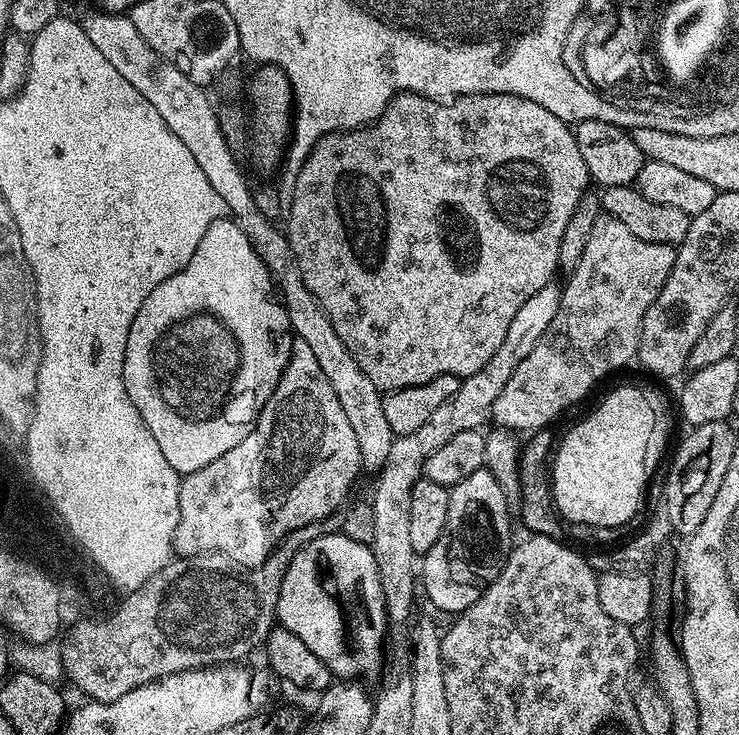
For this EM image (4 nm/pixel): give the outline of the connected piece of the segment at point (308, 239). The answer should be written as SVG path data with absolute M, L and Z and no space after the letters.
M400 92L371 124L353 128L351 132L331 132L312 147L302 170L298 170L292 198L287 205L286 235L290 250L294 250L306 290L310 290L322 310L326 310L334 330L338 330L338 338L342 338L346 350L350 350L354 362L362 366L362 374L366 374L366 378L370 378L381 393L425 384L430 382L430 378L438 378L442 374L461 378L478 374L478 370L494 358L498 346L502 346L514 314L518 314L521 306L538 294L542 286L553 283L555 276L552 275L557 275L560 267L558 246L562 242L562 230L566 230L570 214L574 214L590 185L586 162L582 162L582 153L578 150L576 133L570 124L568 128L568 124L565 117L550 114L546 106L514 94L479 92L454 96L445 102L440 98L420 96L417 92Z

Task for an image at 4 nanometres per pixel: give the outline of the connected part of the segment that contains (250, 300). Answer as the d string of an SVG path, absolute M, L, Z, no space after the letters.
M225 218L210 222L210 230L206 230L202 242L198 242L198 250L194 250L190 262L186 262L186 266L178 270L178 274L166 278L162 286L154 286L154 290L150 290L150 298L146 298L146 302L142 302L141 308L138 309L138 314L134 314L134 326L130 326L130 338L126 338L124 351L126 394L130 394L130 402L134 402L134 410L142 414L142 422L146 422L146 430L154 434L154 442L158 442L166 462L170 462L170 466L174 466L174 470L179 472L181 477L189 476L194 470L202 470L202 466L210 466L214 458L222 458L226 450L234 450L234 446L238 446L238 442L242 442L242 438L250 434L252 425L260 417L260 412L266 406L270 394L274 394L274 386L278 386L286 370L292 353L294 333L283 303L273 295L273 292L273 278L268 273L268 267L262 262L262 258L258 258L254 246L250 246L250 238L242 234L235 220Z

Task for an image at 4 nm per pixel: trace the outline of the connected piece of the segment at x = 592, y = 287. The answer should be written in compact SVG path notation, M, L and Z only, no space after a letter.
M601 214L598 222L594 222L594 230L590 230L590 238L586 241L586 250L582 250L582 258L578 262L578 266L574 266L574 270L567 273L565 280L568 281L563 281L560 305L558 306L558 314L554 314L554 322L550 322L550 326L546 326L546 334L542 334L542 338L538 338L538 346L534 346L534 350L530 350L530 354L526 354L526 358L522 358L522 363L518 366L518 370L514 370L514 374L510 374L510 382L506 382L506 386L502 386L502 394L498 394L498 398L494 398L494 406L490 413L491 423L496 423L493 425L497 429L511 430L517 434L531 434L540 428L549 427L553 423L551 420L558 419L571 404L578 403L603 376L608 376L611 372L618 371L623 364L628 364L631 360L633 363L637 359L636 347L640 341L642 318L646 314L650 302L654 302L654 298L658 298L658 294L662 290L662 286L666 282L666 278L670 274L675 261L676 248L673 245L646 242L642 238L637 238L634 234L630 234L629 228L622 226L622 222L618 222L613 216Z

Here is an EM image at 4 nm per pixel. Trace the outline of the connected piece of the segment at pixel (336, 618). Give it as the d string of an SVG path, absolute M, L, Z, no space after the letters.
M329 532L298 550L294 562L290 562L290 570L286 570L276 614L282 627L302 638L302 642L331 667L333 677L379 674L380 663L384 660L384 631L390 627L390 621L388 607L384 605L382 582L378 578L378 562L369 545L354 542L340 532Z

